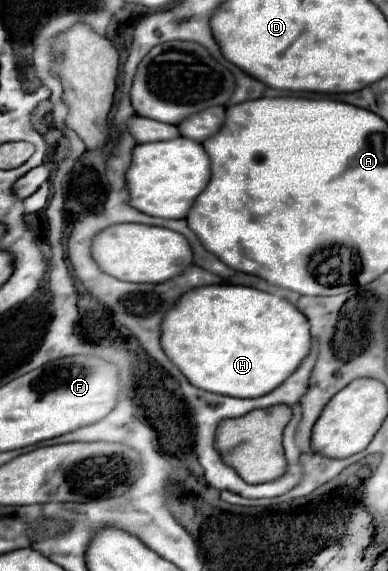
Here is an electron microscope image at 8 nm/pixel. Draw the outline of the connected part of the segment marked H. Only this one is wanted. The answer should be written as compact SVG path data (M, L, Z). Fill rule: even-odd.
M207 285L189 291L167 311L161 335L165 355L189 379L191 385L229 397L259 397L273 391L291 375L309 353L311 335L305 315L289 301L245 285Z

